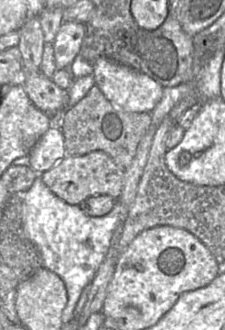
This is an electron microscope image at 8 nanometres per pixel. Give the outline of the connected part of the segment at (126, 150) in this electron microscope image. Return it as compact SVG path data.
M94 85L73 107L61 115L51 115L63 136L66 157L82 156L93 151L109 155L123 170L131 164L138 144L152 124L150 113L132 113L122 110L109 101Z

